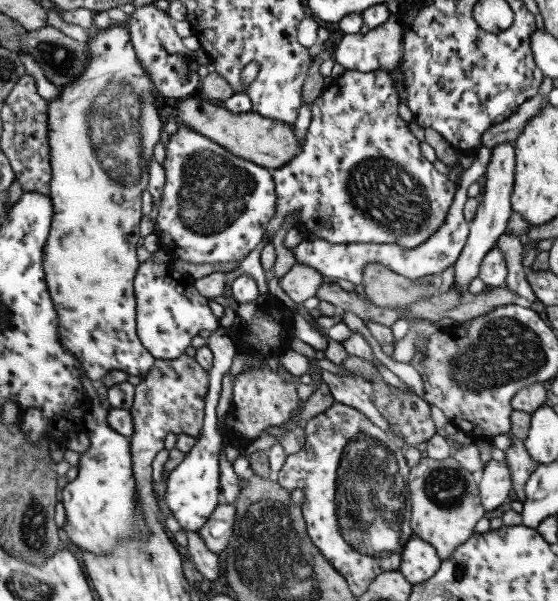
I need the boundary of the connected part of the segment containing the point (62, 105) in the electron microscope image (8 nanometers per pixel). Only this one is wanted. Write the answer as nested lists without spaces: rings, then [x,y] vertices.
[[[124,24],[111,25],[104,30],[92,29],[90,39],[88,39],[88,61],[84,66],[84,71],[80,79],[64,85],[60,88],[60,94],[51,100],[47,100],[47,139],[50,148],[49,161],[49,182],[48,193],[52,206],[52,217],[48,235],[43,247],[41,262],[43,263],[44,281],[48,288],[48,296],[55,307],[58,319],[57,332],[59,343],[63,345],[65,351],[69,351],[79,362],[83,374],[90,380],[103,377],[110,370],[123,371],[128,376],[143,376],[152,365],[155,357],[152,357],[140,343],[135,332],[135,299],[133,293],[132,278],[136,273],[138,261],[136,260],[136,241],[138,241],[138,223],[140,223],[140,194],[147,189],[146,175],[147,165],[153,159],[152,150],[154,144],[158,142],[158,134],[163,127],[162,121],[156,110],[156,90],[150,77],[146,77],[142,69],[141,61],[136,59],[131,47],[129,31]]]

